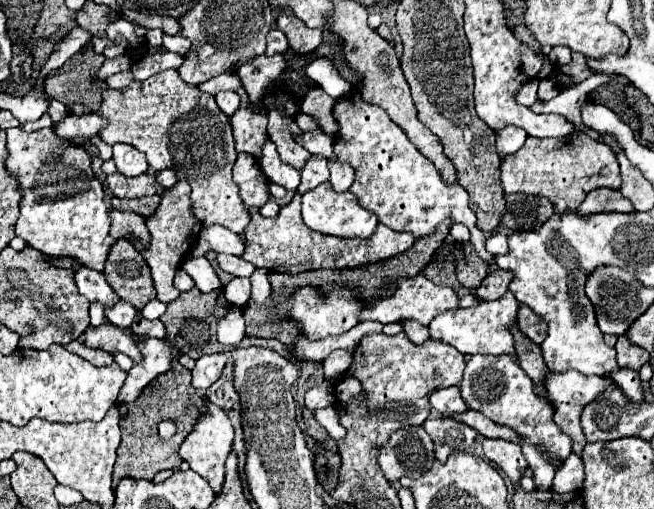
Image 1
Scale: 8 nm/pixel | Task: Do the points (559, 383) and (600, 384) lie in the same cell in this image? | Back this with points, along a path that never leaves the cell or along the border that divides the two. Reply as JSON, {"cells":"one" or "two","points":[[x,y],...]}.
{"cells":"one","points":[[579,387]]}

